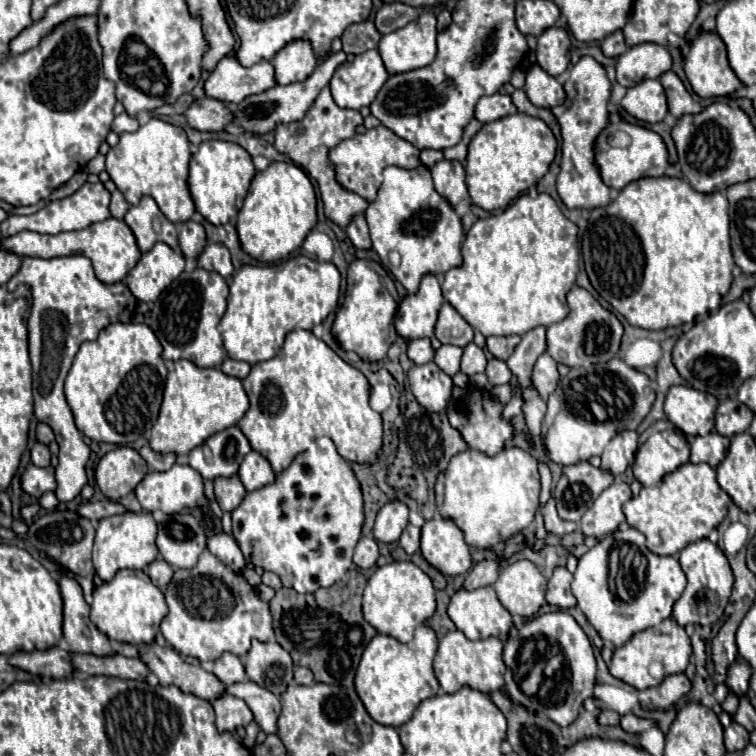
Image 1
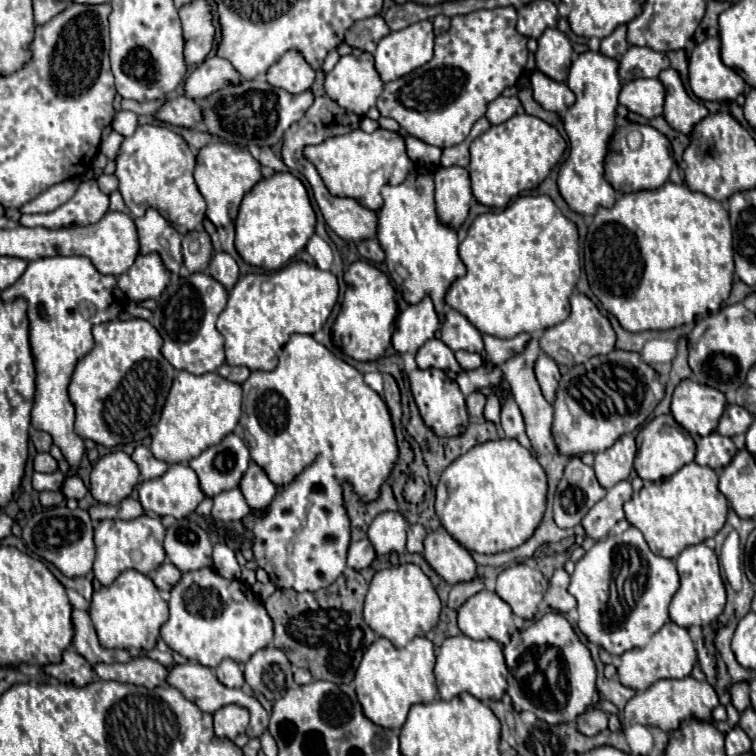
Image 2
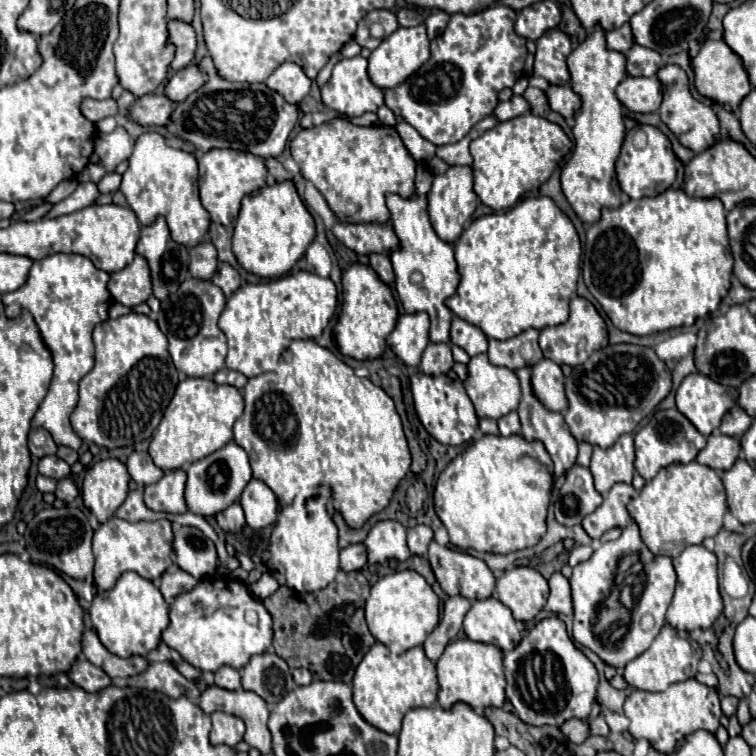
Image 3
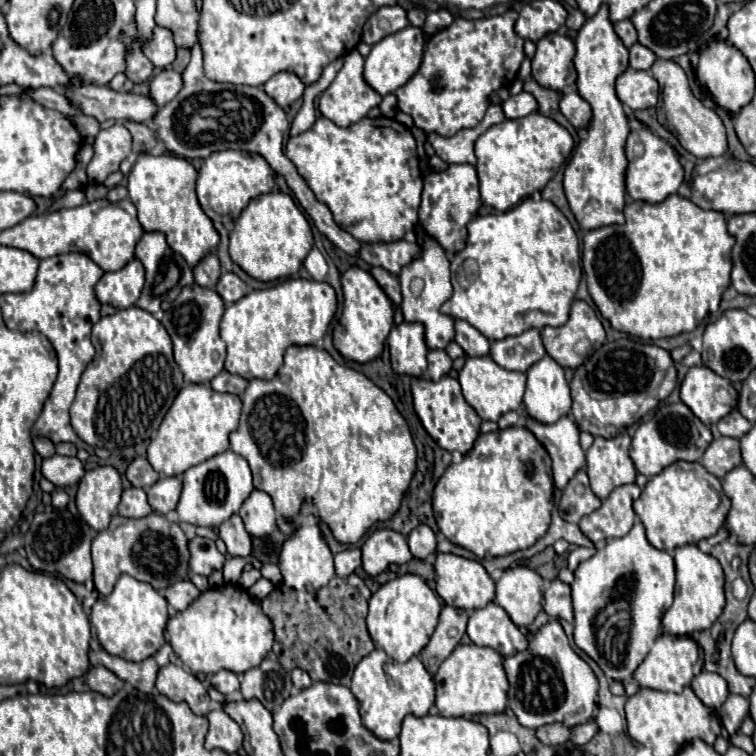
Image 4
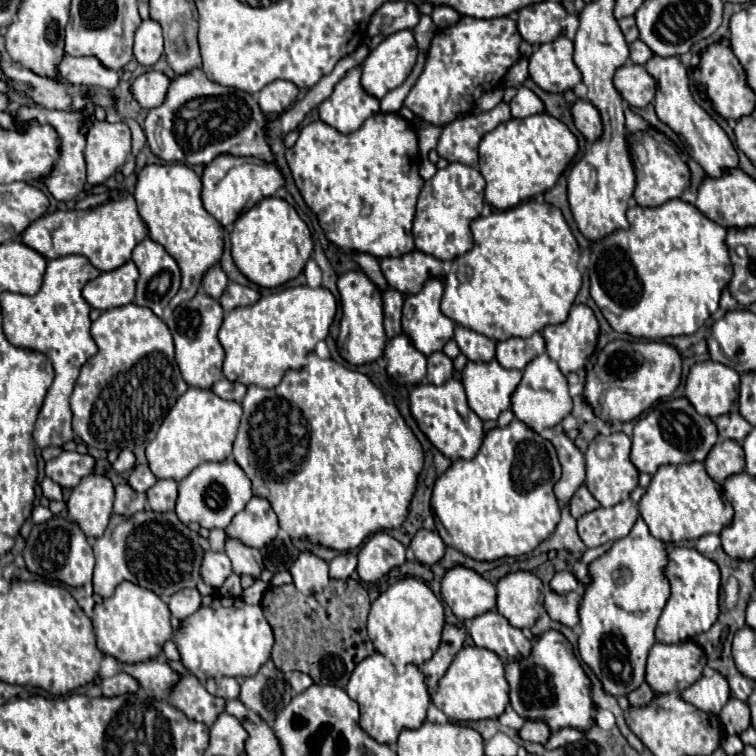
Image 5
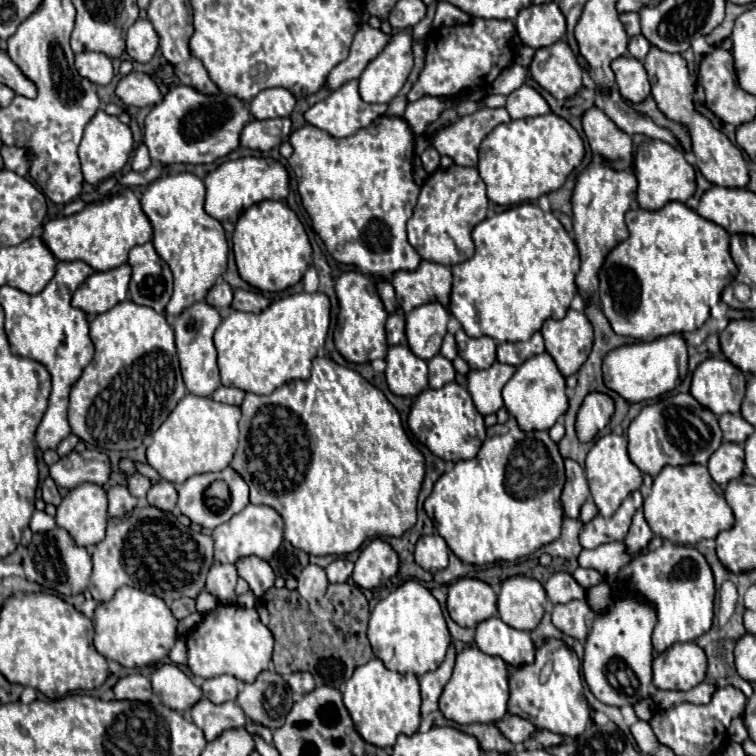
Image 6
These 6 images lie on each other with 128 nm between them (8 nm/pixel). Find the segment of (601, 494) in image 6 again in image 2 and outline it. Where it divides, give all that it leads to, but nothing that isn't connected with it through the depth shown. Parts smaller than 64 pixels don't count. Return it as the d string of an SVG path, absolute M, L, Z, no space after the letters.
M626 434L616 440L614 446L596 454L594 470L596 478L604 488L614 486L620 480L626 480L632 470L632 462L636 456L636 442L632 434Z

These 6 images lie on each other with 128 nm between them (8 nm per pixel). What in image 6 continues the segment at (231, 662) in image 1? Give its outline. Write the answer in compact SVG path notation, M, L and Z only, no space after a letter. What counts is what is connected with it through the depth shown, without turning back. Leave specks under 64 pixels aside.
M234 676L208 678L202 684L202 692L214 704L222 704L222 702L228 702L228 700L236 700L236 696L238 696L238 680Z

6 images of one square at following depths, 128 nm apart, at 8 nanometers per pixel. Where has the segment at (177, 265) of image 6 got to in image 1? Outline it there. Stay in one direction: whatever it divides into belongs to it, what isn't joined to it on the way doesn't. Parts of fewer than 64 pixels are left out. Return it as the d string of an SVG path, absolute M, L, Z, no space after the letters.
M150 118L136 132L120 134L120 142L106 154L106 172L130 204L138 204L140 198L148 194L170 222L184 222L196 210L186 184L190 162L188 144L188 136L180 126Z

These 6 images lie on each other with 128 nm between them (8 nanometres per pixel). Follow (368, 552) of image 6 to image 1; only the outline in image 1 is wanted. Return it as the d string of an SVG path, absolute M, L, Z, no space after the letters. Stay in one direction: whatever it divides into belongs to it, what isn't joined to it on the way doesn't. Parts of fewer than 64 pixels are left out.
M400 500L386 502L382 510L376 516L374 524L374 538L380 542L396 542L400 538L400 532L408 524L408 506Z

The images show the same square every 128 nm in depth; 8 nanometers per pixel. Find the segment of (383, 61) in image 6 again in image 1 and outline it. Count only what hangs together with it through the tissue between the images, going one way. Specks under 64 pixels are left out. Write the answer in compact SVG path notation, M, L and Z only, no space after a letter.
M424 10L414 22L380 38L378 52L390 74L428 66L436 56L436 16Z

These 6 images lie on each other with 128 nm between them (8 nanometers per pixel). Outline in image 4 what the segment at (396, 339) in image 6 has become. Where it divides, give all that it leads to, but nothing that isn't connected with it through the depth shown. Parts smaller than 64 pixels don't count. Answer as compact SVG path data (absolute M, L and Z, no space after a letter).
M380 266L370 268L370 272L372 272L372 276L378 280L378 284L384 288L384 292L388 292L388 298L394 302L394 306L396 306L394 322L400 324L400 322L402 322L402 312L400 312L400 300L402 300L402 296L400 296L400 282L398 282L398 276L390 274L388 270L384 270L384 268L380 268Z

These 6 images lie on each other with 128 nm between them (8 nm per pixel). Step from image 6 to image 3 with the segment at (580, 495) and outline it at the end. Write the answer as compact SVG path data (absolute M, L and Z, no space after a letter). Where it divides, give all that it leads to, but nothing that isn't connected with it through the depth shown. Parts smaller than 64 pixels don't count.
M522 366L518 370L514 370L514 374L518 376L520 380L520 388L522 388L522 398L520 398L520 406L518 406L518 416L520 416L520 422L522 422L522 436L528 440L528 442L542 442L554 462L554 476L560 476L564 474L574 462L576 462L576 454L578 454L578 442L572 438L572 434L568 432L568 428L564 428L564 418L562 414L558 412L552 412L548 410L540 398L534 394L532 390L532 382L530 382L530 368L528 366Z

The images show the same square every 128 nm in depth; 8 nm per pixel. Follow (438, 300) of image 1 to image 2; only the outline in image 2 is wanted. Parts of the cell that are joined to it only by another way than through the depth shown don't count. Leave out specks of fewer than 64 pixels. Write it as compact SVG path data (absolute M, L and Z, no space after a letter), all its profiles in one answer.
M424 296L418 304L408 306L404 312L400 312L396 320L396 330L392 334L392 346L404 354L404 352L416 352L420 344L434 338L436 330L440 328L438 312L432 304L430 296Z

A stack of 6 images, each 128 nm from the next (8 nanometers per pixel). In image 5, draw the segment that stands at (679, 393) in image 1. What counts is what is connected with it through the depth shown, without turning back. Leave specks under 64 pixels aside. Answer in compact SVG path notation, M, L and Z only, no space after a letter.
M698 362L690 368L690 374L686 378L686 398L698 414L712 420L728 414L738 398L732 376L732 368L720 362Z

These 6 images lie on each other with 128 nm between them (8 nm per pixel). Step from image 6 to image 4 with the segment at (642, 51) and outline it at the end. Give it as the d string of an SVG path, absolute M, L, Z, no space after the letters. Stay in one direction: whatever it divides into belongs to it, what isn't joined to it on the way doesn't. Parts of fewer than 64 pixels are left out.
M634 44L630 48L630 68L632 70L650 70L656 62L656 54L642 44Z

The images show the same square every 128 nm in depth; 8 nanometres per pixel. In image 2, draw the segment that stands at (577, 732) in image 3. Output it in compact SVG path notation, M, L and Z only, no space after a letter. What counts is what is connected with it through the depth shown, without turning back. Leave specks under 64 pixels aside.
M598 708L588 710L588 712L584 712L584 714L578 716L576 726L578 726L580 732L584 732L586 736L596 736L598 732L602 732L602 730L608 728L608 712L598 710Z

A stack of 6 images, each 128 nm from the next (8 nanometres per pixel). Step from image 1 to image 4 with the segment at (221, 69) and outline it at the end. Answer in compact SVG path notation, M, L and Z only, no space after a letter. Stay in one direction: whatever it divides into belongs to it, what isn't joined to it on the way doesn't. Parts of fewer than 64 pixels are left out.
M162 70L150 80L150 96L158 106L168 104L182 90L182 74L174 70Z

